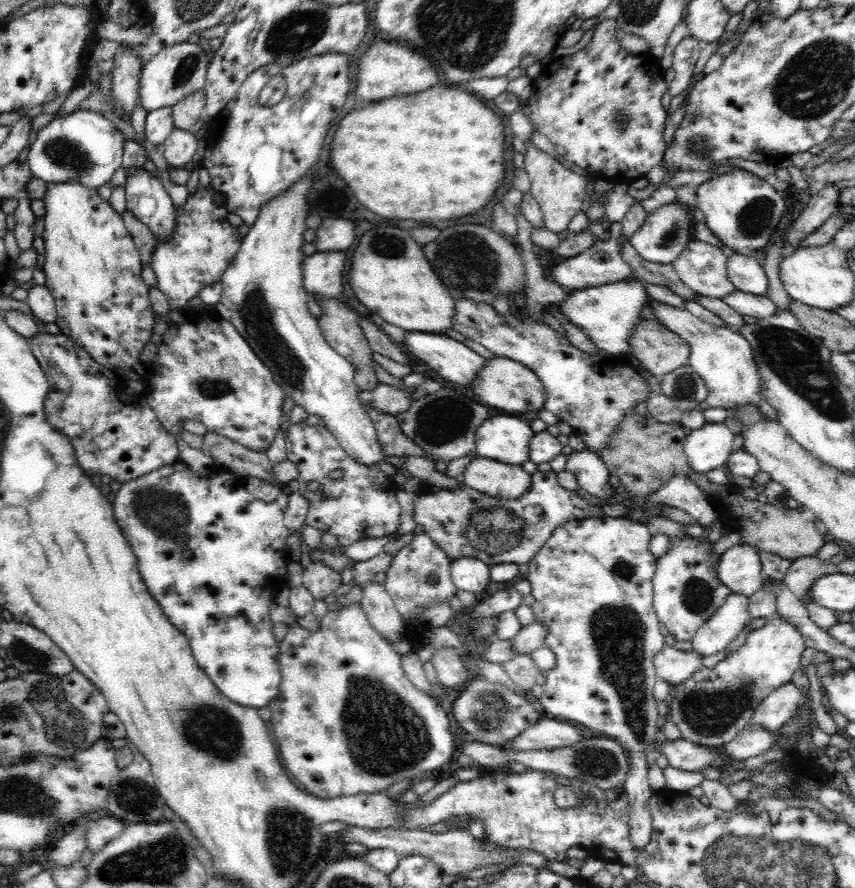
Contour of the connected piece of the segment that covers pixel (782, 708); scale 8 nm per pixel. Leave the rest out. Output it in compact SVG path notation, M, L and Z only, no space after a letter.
M792 681L782 684L757 705L749 724L775 733L797 715L801 696L800 689Z

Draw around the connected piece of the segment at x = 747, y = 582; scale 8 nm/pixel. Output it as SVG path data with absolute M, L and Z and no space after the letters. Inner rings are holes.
M750 545L726 549L716 562L716 578L731 593L752 596L763 587L759 550Z

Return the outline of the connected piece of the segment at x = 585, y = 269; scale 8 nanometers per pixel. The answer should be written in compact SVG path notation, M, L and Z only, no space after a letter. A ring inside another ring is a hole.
M612 223L608 240L595 242L582 254L556 262L555 268L550 272L549 279L563 288L570 288L572 292L582 288L599 287L603 284L631 281L632 279L640 281L635 278L634 269L620 255L618 242L622 237L620 223Z

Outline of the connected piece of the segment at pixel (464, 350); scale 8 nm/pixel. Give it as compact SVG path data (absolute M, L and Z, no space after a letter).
M406 331L404 345L444 380L454 384L470 386L476 372L484 366L484 357L446 334Z

